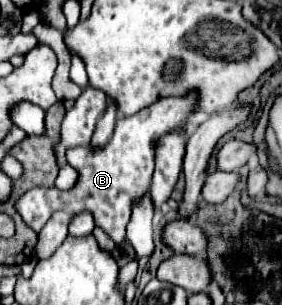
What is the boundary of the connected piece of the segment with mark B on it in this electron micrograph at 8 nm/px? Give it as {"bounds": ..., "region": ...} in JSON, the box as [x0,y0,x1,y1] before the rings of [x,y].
{"bounds":[16,91,198,247],"region":[[[188,91],[180,97],[164,97],[152,103],[152,107],[146,107],[140,113],[118,121],[114,127],[114,135],[106,143],[106,147],[98,151],[94,151],[92,147],[68,149],[66,159],[80,173],[78,183],[68,191],[60,191],[56,187],[34,187],[16,201],[16,211],[20,213],[24,223],[36,233],[56,211],[68,211],[70,215],[88,211],[92,213],[96,227],[106,231],[116,243],[116,247],[122,247],[126,243],[126,225],[130,221],[132,207],[150,191],[156,141],[166,133],[184,133],[188,127],[188,119],[196,111],[196,107],[198,91]]]}

